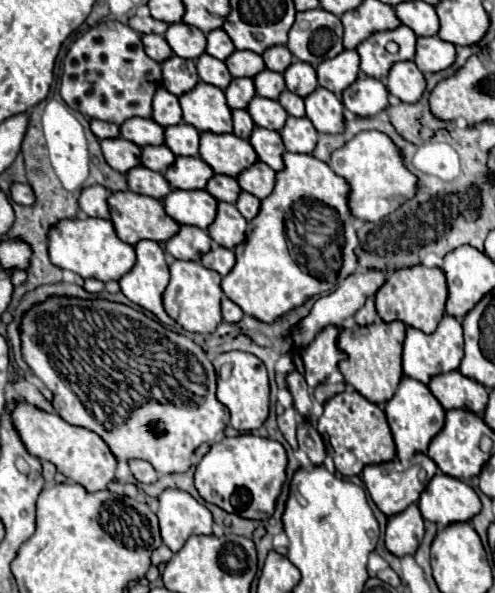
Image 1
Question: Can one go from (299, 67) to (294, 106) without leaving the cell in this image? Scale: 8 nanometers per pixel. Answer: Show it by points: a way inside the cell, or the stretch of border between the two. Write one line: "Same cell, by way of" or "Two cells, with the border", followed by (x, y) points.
Two cells, with the border (286, 89), (290, 90), (290, 92), (293, 92), (294, 94), (297, 94), (298, 96), (301, 96), (304, 99)

